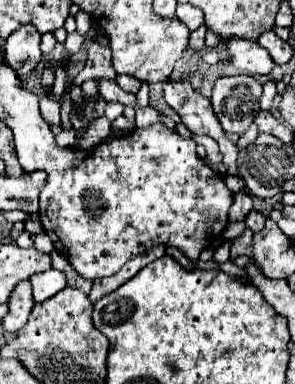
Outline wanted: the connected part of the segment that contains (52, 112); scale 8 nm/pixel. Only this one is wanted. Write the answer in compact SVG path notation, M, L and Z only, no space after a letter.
M43 95L41 99L39 99L39 103L41 103L41 115L43 115L43 119L49 123L49 125L59 125L59 103L57 101L51 101L47 95Z

